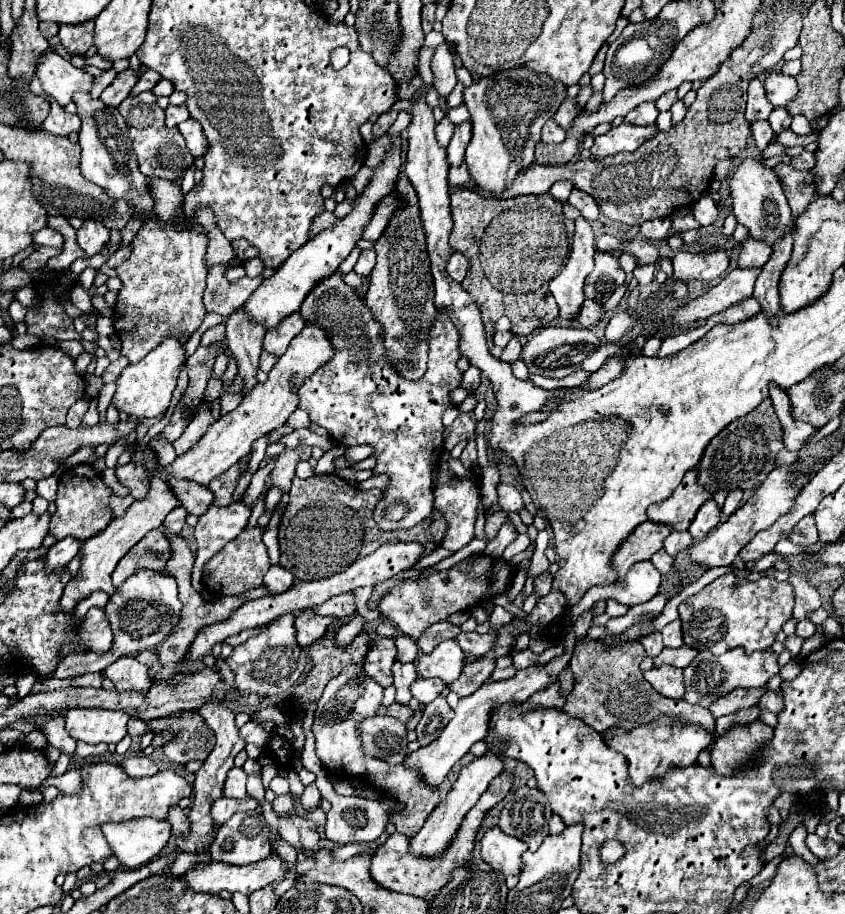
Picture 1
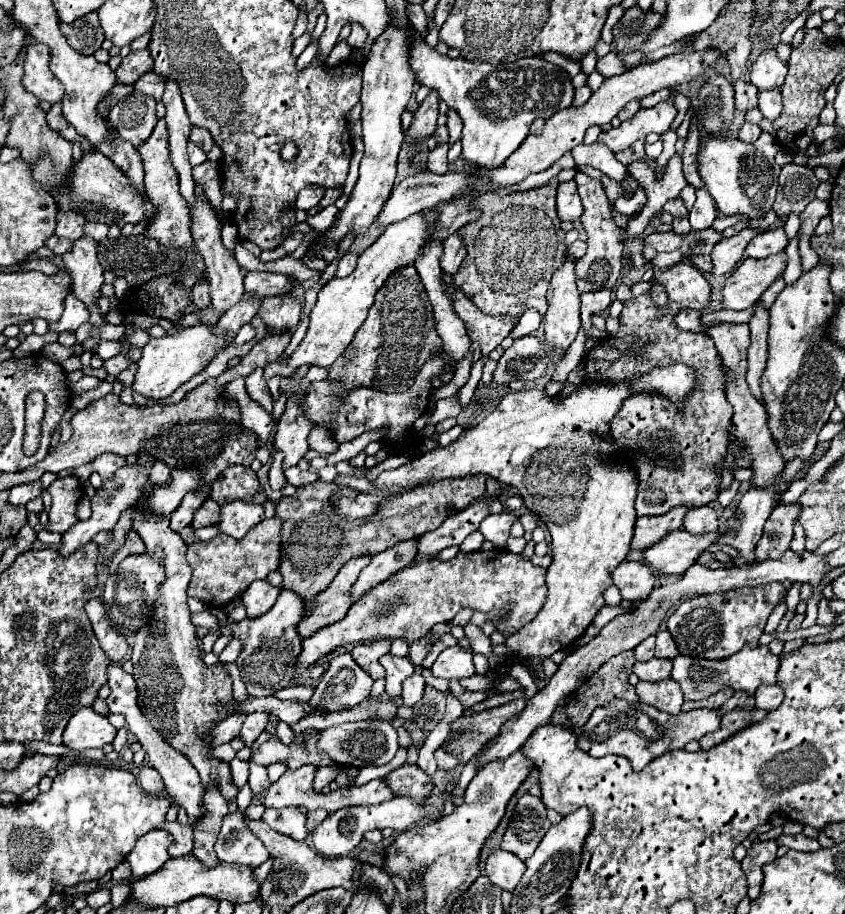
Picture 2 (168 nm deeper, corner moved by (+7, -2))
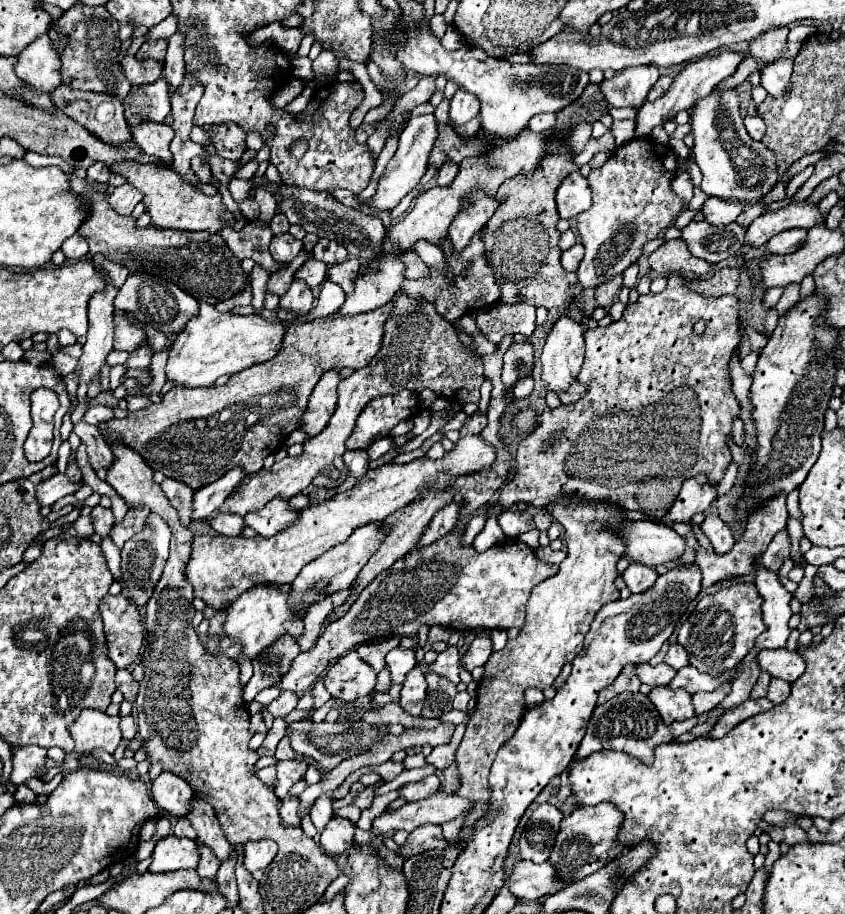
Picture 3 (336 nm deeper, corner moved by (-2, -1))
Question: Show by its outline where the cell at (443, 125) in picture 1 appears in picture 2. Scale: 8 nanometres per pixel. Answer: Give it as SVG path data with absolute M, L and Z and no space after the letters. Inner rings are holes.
M437 145L427 159L427 169L431 169L433 173L447 173L449 163L447 163L447 145Z

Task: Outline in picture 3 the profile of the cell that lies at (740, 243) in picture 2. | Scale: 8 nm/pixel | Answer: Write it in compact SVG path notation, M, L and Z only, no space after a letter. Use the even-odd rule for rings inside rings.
M792 204L786 208L780 208L776 212L768 212L758 216L748 228L744 236L746 248L760 248L770 240L774 234L780 234L784 230L792 228L812 228L822 220L822 214L816 204Z

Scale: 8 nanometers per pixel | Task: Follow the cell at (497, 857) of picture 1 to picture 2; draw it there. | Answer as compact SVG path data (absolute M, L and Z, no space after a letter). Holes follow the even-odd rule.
M497 849L489 855L485 863L485 873L493 885L501 887L503 891L513 891L525 873L525 863L515 855Z

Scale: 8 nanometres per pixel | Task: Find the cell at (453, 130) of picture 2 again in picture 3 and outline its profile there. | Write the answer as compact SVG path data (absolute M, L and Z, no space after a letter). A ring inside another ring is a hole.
M458 90L454 94L454 98L450 100L450 118L456 126L466 124L468 120L472 120L476 114L480 112L480 102L474 94Z

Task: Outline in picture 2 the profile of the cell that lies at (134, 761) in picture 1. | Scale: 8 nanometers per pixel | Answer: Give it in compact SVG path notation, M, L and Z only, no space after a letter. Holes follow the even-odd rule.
M143 767L143 769L141 769L141 773L139 773L139 783L141 783L143 791L149 793L149 795L161 795L161 791L165 789L161 775L159 775L157 769L153 769L153 767Z

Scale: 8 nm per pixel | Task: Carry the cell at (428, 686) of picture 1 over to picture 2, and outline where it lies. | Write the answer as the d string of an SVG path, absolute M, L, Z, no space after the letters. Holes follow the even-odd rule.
M419 673L407 677L405 683L403 683L403 693L401 693L403 705L405 705L405 707L413 707L413 705L421 699L423 689L425 689L425 679L423 679Z

